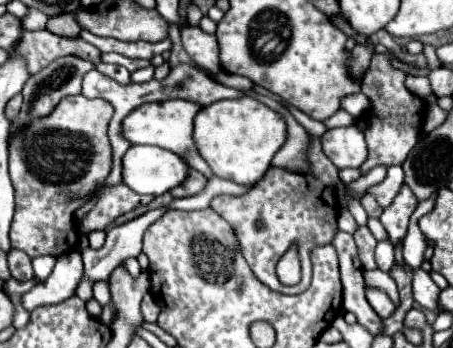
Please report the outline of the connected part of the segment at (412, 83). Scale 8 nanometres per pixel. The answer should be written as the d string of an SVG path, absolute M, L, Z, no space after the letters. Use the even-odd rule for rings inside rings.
M408 75L408 77L406 77L406 87L410 89L410 93L416 93L416 95L422 97L422 99L428 97L428 95L432 95L428 77L412 77L412 75Z

